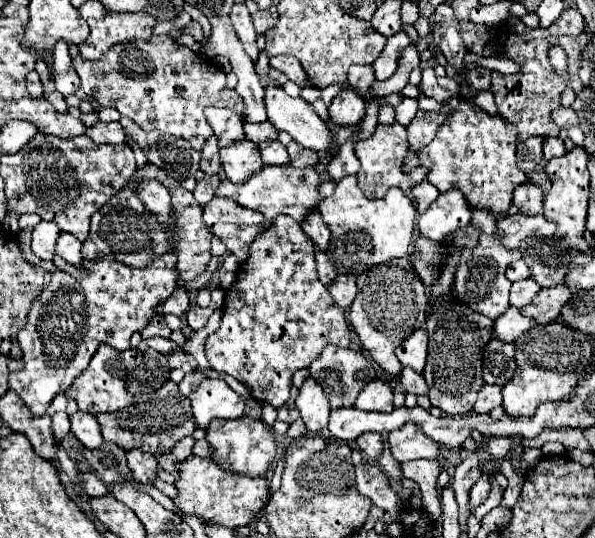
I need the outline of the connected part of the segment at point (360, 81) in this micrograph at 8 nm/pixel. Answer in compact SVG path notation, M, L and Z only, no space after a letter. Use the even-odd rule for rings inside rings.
M362 64L362 66L350 66L348 70L348 82L358 88L358 90L368 90L374 84L374 68L370 64Z

